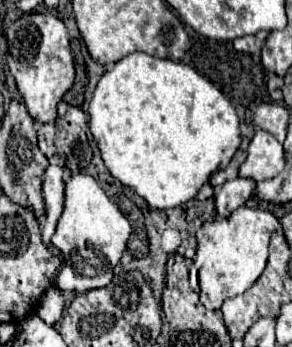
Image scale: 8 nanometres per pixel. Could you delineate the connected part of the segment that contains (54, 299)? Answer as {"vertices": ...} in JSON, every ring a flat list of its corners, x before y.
{"vertices":[[51,279,49,289,43,293,39,307,37,307,37,315,47,323,47,325,55,325,61,321,63,317,63,309,65,309,65,297,59,291,59,287,55,285,55,281]]}

